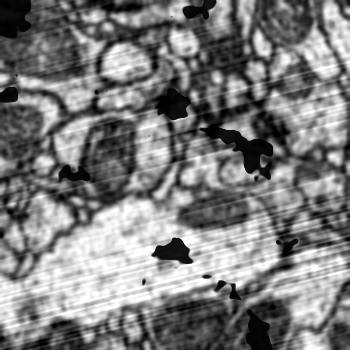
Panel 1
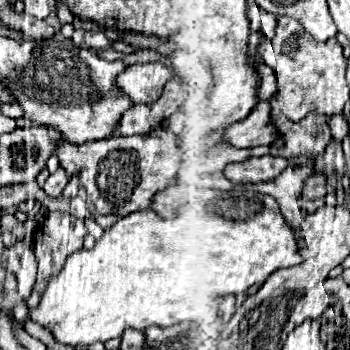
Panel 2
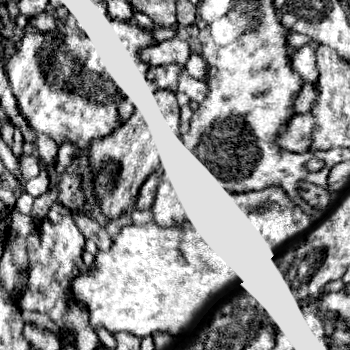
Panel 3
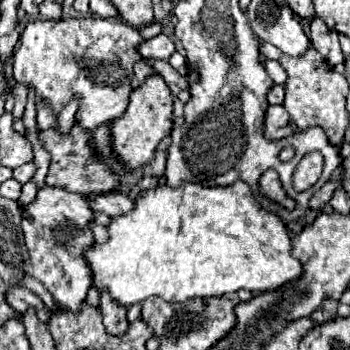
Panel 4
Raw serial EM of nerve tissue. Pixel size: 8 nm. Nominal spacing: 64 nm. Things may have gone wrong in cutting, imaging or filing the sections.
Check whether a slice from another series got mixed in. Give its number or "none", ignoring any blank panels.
none

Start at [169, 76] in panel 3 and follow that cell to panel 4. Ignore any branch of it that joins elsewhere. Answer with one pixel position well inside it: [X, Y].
[144, 70]

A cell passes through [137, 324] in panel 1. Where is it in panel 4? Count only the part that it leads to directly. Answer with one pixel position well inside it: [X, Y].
[115, 319]

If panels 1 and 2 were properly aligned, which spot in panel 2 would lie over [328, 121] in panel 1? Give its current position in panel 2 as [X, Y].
[328, 85]

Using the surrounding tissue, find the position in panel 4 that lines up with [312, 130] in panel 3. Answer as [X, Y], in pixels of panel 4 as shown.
[280, 117]

